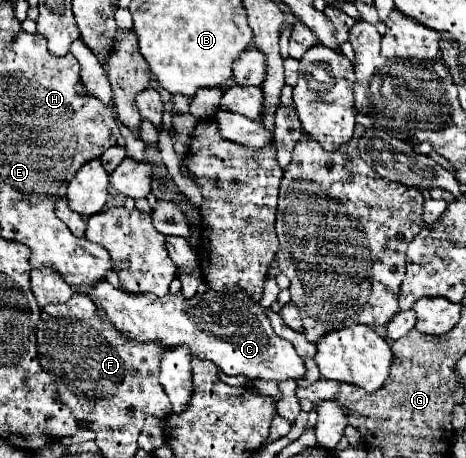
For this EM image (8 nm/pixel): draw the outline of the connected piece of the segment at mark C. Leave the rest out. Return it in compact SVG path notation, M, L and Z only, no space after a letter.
M99 281L87 293L95 307L103 309L109 321L129 339L135 341L161 341L163 345L187 345L191 357L213 361L227 375L247 375L249 379L283 381L301 379L305 375L303 359L295 353L293 345L275 335L267 309L253 301L243 289L231 293L217 293L207 289L203 295L185 299L181 293L157 297L153 293L133 295L115 289L109 281Z

